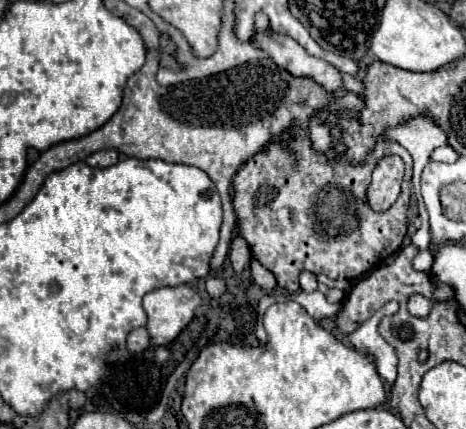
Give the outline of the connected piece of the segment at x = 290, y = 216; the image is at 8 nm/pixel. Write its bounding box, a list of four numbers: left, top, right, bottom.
[232,129,410,293]

